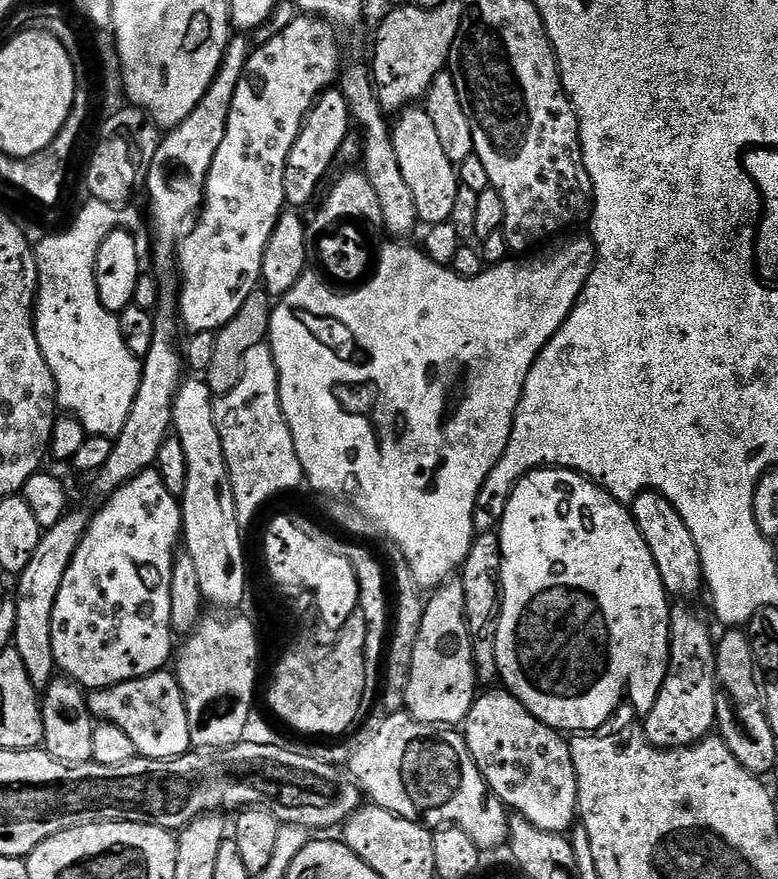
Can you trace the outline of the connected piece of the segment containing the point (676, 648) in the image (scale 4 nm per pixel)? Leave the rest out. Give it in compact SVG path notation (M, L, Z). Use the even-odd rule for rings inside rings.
M673 607L670 612L670 647L668 649L668 675L665 676L654 706L643 717L644 737L656 748L686 748L697 744L716 726L716 650L714 636L708 633L708 624L696 612L688 608Z

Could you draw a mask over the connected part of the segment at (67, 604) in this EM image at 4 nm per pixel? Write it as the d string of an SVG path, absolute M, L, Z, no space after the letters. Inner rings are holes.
M149 470L139 472L132 480L125 484L111 496L103 501L104 504L89 519L88 529L66 570L66 578L62 578L62 590L58 590L58 602L54 602L54 622L52 623L52 641L54 642L54 662L57 669L70 680L75 680L85 690L109 688L115 684L121 684L127 680L137 680L148 676L152 672L159 672L165 667L164 664L173 659L174 644L172 639L172 619L170 618L170 574L178 555L178 545L182 540L182 514L180 513L180 500L162 482L159 472Z

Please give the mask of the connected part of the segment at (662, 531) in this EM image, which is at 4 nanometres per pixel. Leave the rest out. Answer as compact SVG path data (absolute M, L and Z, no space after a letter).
M639 492L630 505L630 511L646 546L650 546L650 554L654 554L654 562L658 566L658 574L662 574L664 588L669 597L690 596L702 588L704 584L704 567L698 554L698 546L694 542L694 534L682 522L682 514L674 510L674 506L661 492Z

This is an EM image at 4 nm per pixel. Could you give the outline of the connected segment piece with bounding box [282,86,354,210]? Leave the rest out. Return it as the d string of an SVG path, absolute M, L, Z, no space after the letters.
M333 86L323 92L316 100L316 105L308 111L304 125L300 127L298 138L286 158L286 170L282 174L284 202L289 209L304 210L312 200L316 187L324 180L324 175L336 164L338 150L342 150L344 135L353 131L354 121L346 98L339 87Z

